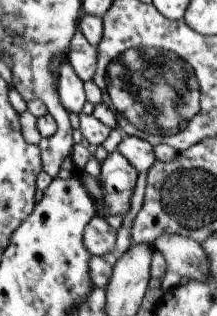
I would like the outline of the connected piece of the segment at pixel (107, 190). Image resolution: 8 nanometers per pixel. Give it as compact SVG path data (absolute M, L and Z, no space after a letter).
M118 153L108 154L101 163L99 171L98 186L101 188L103 198L101 199L101 210L97 213L105 218L107 216L123 215L130 207L130 199L133 195L138 172Z

